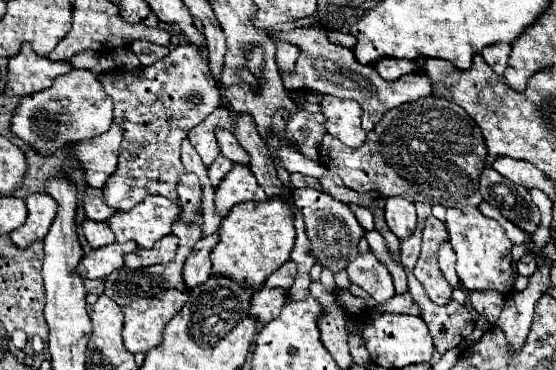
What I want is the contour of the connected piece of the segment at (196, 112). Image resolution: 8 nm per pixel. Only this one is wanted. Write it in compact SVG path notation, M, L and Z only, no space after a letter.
M181 44L175 46L167 58L161 58L151 66L143 66L139 70L111 70L97 78L113 100L113 122L123 128L119 164L115 174L111 174L103 186L103 200L113 210L131 210L131 206L143 202L149 194L177 200L177 180L185 170L179 158L181 142L187 138L193 126L203 122L203 118L207 118L207 114L219 106L219 88L215 78L211 78L207 56L203 56L193 44Z

